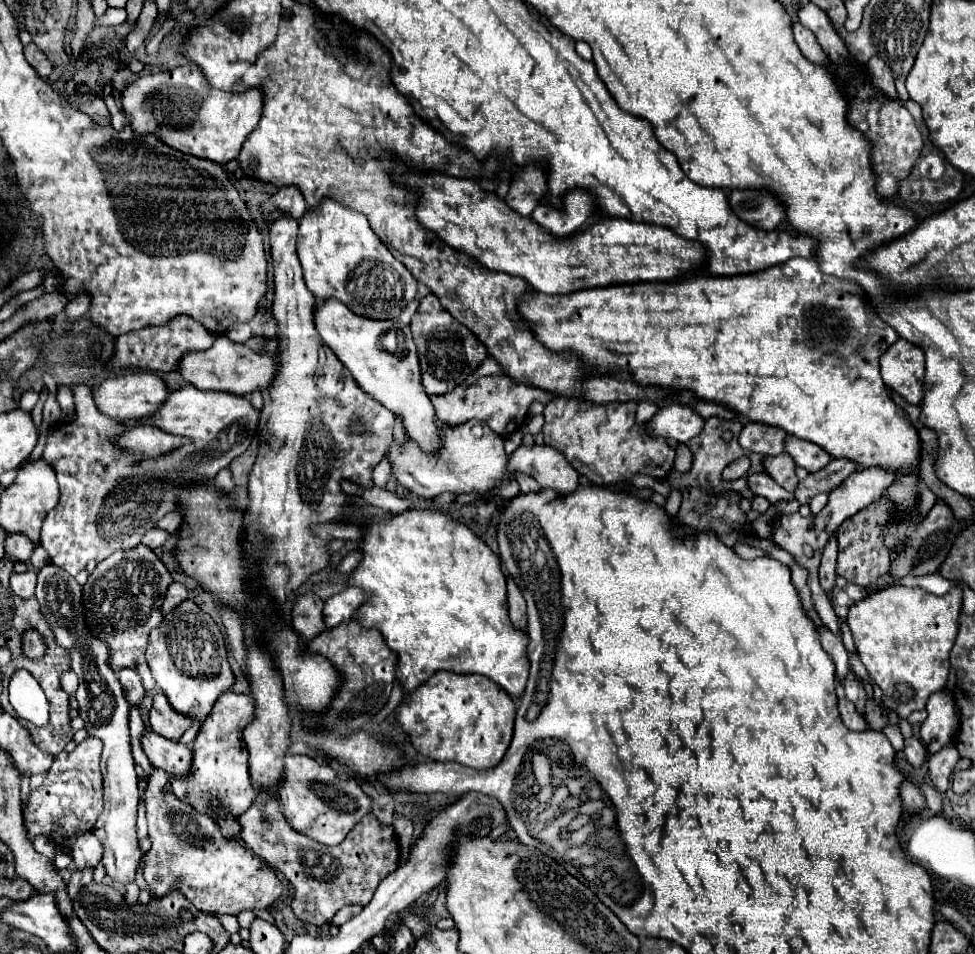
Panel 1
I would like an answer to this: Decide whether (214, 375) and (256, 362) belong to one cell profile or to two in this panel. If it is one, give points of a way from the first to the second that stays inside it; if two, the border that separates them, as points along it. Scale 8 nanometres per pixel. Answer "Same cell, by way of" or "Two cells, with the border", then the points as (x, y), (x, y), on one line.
Same cell, by way of (215, 384), (239, 385)

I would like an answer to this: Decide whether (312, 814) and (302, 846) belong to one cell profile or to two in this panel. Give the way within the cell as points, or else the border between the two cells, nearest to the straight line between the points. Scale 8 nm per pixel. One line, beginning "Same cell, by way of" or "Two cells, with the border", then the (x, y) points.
Two cells, with the border (278, 797), (286, 821), (298, 833), (329, 846), (342, 844), (348, 833), (359, 823), (359, 820), (362, 820), (362, 817), (371, 813)

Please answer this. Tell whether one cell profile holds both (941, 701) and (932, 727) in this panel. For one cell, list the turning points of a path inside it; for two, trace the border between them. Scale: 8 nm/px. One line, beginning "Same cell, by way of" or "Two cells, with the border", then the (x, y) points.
Same cell, by way of (936, 714)

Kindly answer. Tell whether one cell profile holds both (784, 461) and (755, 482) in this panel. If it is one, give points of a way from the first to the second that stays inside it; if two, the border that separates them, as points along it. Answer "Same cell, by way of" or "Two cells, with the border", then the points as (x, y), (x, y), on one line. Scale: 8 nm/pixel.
Two cells, with the border (763, 472), (770, 475), (770, 477), (774, 479), (774, 481), (780, 487), (783, 487), (784, 489), (786, 489), (786, 491), (793, 492)

